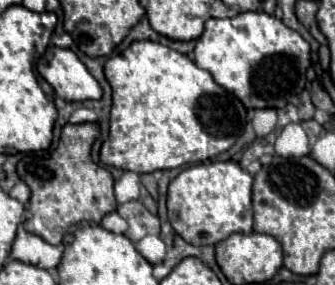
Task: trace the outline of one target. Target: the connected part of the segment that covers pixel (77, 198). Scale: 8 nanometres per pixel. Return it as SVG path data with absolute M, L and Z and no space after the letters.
M81 123L63 127L58 147L49 155L49 159L33 161L33 155L23 155L17 163L17 175L29 185L31 199L29 211L33 219L27 219L23 225L27 231L43 237L51 245L61 245L69 227L89 221L101 223L101 219L117 209L117 199L113 195L113 175L104 167L99 167L91 159L91 147L99 137L97 123Z

